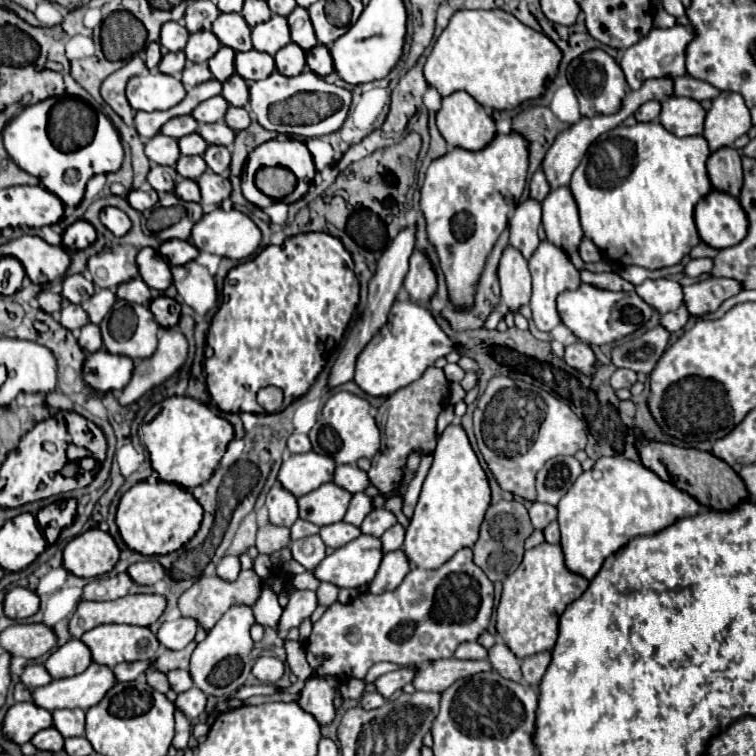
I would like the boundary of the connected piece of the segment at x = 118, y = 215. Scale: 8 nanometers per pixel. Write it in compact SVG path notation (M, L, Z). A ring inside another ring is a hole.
M107 206L103 208L101 212L101 222L107 230L111 230L115 236L125 236L131 228L131 220L127 218L125 212L121 212L119 208L113 208L113 206Z

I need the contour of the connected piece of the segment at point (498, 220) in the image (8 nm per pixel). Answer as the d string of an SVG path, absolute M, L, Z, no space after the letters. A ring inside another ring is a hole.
M509 132L495 134L495 138L477 152L451 148L447 156L433 160L427 168L421 188L421 210L427 220L429 240L445 272L451 300L459 306L471 306L473 302L475 284L483 272L485 260L507 228L509 214L523 194L527 166L527 138L519 132Z

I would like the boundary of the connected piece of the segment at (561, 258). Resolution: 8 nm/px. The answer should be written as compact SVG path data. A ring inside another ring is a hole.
M543 240L539 244L539 248L533 252L533 256L529 258L529 270L533 276L533 294L531 294L529 302L529 306L533 310L533 322L539 330L551 330L553 326L557 326L561 322L557 308L555 308L555 298L559 292L573 290L579 286L579 282L581 282L579 272L573 266L573 262L569 260L569 256L555 244L551 244L549 240Z

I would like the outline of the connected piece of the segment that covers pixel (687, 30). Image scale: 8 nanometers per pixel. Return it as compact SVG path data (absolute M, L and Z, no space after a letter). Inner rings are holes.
M675 24L671 28L653 28L643 40L633 44L625 50L625 56L621 60L621 68L625 72L627 84L637 90L637 72L643 74L643 80L649 78L677 78L685 76L685 54L687 44L695 38L695 26L693 24Z

